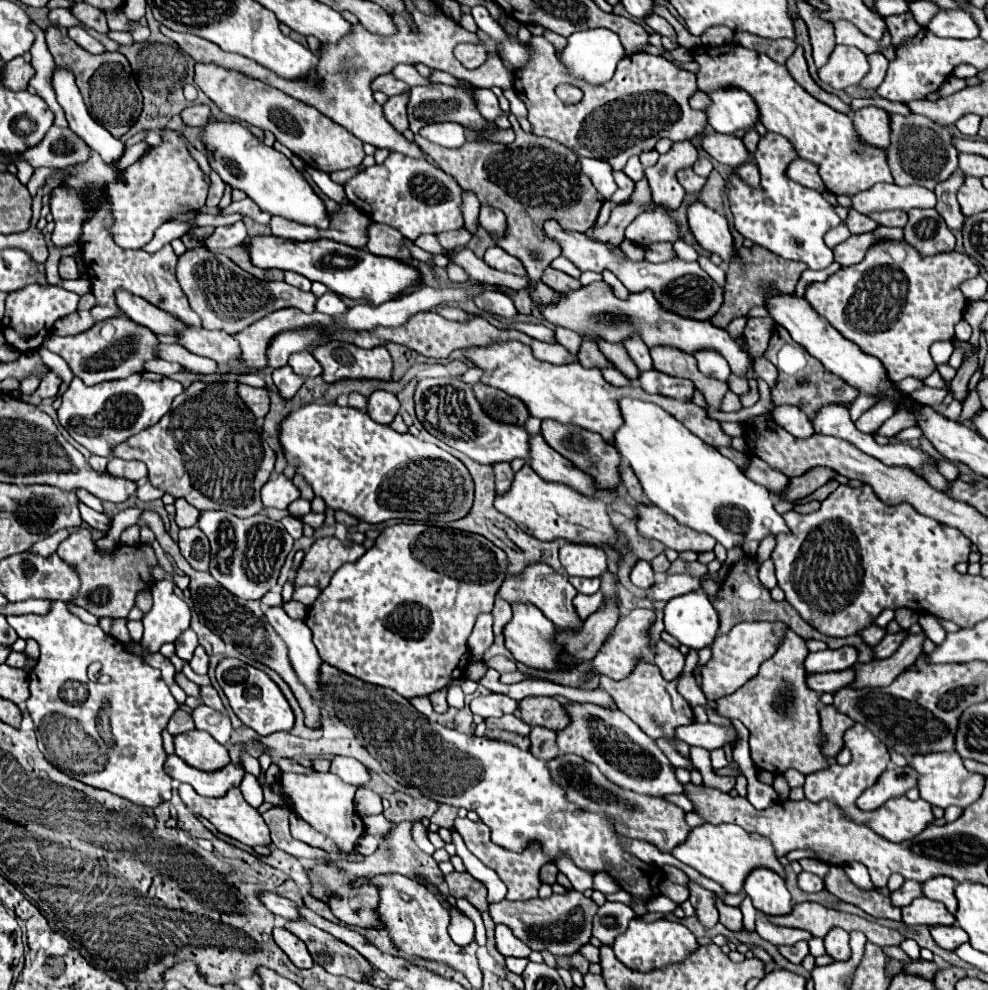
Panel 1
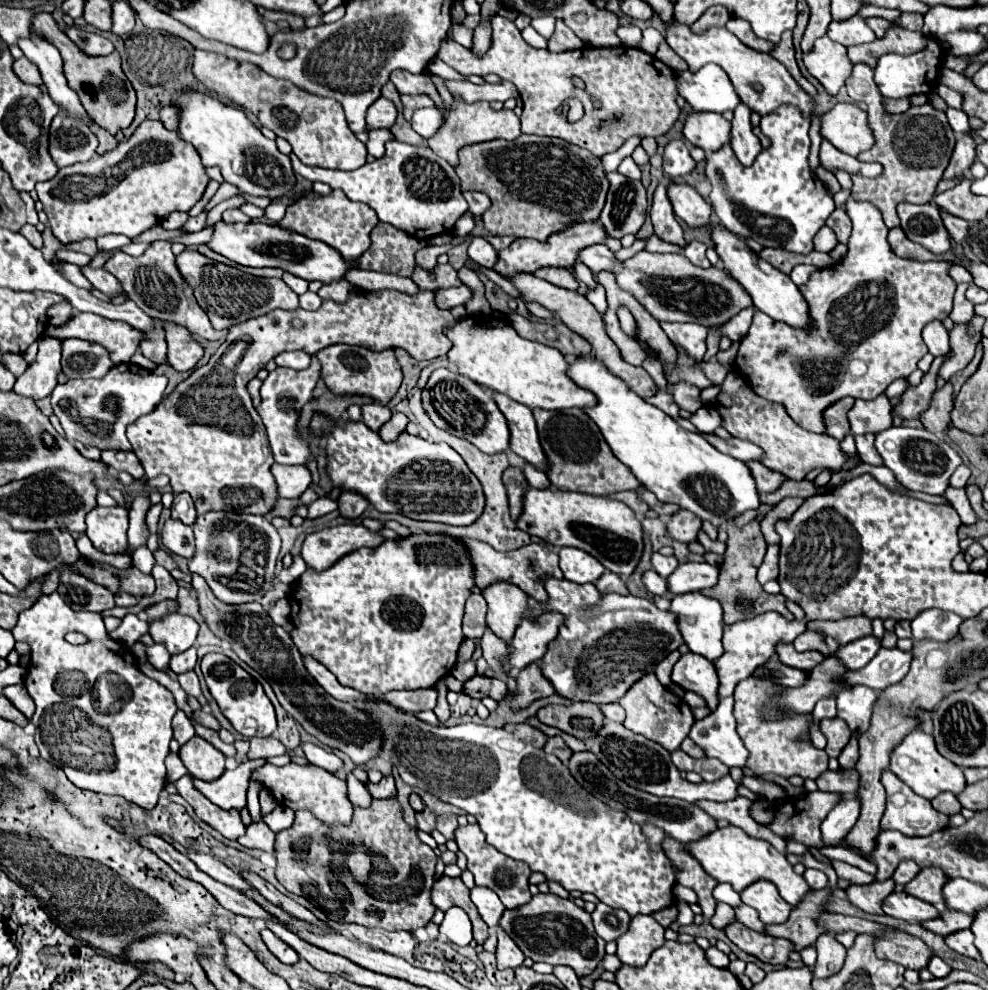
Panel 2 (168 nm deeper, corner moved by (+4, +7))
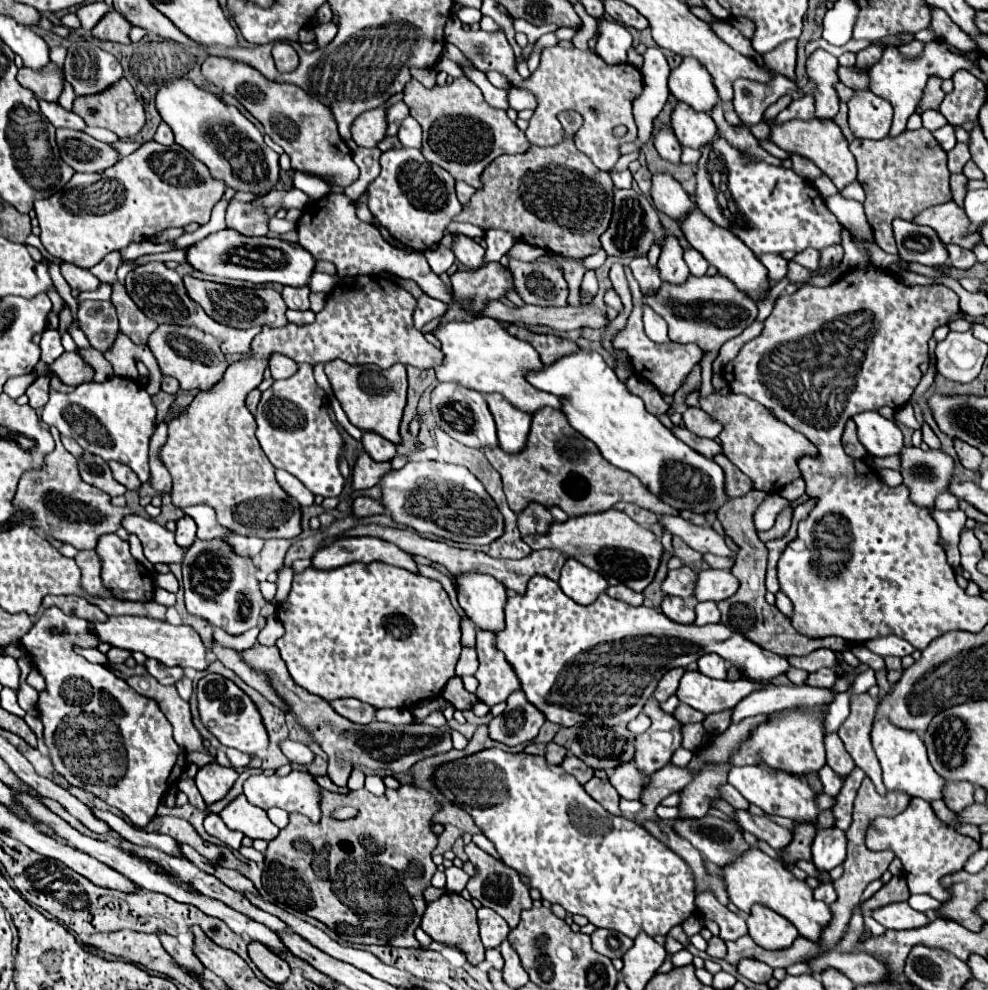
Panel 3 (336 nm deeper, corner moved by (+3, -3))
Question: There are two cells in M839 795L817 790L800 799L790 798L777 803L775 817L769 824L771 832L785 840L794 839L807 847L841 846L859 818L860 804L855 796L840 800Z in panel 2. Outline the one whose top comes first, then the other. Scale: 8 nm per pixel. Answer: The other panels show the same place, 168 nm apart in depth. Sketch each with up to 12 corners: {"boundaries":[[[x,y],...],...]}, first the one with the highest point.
{"boundaries":[[[817,790],[777,803],[771,832],[822,847],[821,825],[839,795]],[[855,796],[841,799],[821,825],[823,846],[841,846],[860,813]]]}

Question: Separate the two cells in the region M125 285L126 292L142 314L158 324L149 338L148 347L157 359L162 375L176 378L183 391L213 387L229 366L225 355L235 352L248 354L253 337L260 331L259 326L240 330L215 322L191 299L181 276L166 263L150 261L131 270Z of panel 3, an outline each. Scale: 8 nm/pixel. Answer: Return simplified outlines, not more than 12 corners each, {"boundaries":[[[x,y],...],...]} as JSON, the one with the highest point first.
{"boundaries":[[[150,261],[125,285],[146,318],[210,334],[226,355],[248,354],[259,326],[215,322],[181,276]],[[158,325],[148,347],[183,391],[209,390],[229,366],[215,337]]]}

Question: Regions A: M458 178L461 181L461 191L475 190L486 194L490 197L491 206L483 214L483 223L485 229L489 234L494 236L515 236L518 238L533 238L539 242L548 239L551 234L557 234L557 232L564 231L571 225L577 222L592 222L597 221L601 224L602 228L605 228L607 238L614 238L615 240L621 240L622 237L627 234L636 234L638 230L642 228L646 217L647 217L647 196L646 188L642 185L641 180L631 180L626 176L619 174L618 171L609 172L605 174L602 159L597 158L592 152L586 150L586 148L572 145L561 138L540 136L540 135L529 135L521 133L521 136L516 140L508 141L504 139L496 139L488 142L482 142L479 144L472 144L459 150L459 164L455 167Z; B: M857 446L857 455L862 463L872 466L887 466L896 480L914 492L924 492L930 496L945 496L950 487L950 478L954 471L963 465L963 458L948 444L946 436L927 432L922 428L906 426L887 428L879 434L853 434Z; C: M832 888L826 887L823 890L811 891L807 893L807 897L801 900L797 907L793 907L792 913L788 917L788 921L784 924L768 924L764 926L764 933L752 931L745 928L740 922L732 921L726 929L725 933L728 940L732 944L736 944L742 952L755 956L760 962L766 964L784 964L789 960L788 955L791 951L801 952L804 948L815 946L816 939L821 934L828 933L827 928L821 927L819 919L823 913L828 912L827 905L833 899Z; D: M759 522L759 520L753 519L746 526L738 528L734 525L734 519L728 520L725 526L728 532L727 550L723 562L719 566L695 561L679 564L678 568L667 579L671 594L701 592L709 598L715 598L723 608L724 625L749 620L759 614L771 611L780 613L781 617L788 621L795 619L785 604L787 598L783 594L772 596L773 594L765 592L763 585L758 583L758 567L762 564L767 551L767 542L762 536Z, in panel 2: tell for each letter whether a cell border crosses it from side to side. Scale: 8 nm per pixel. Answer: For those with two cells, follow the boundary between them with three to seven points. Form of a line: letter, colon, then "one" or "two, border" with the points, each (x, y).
A: two, border (607, 174), (608, 189), (597, 221)
B: two, border (875, 435), (874, 447), (883, 465)
C: two, border (764, 933), (787, 939), (791, 943), (792, 950)
D: two, border (719, 566), (717, 582), (712, 587), (704, 588), (700, 591)

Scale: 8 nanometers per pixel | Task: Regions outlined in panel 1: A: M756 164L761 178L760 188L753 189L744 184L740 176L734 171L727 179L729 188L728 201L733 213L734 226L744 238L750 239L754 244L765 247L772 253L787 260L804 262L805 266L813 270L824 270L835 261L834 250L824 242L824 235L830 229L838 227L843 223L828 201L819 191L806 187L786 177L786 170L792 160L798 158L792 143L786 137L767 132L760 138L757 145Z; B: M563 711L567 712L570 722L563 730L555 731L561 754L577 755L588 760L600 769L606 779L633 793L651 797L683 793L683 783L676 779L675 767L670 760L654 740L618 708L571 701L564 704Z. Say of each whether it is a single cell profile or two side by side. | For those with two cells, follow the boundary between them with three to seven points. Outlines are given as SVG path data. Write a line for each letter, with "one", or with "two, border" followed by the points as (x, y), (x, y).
A: one
B: one

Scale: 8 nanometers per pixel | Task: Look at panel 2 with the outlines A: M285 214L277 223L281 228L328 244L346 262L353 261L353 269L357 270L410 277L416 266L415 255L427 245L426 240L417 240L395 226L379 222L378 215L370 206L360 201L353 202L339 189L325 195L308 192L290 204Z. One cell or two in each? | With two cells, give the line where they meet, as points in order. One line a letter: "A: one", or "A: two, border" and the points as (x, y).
A: two, border (379, 223), (370, 233), (368, 249), (353, 261)

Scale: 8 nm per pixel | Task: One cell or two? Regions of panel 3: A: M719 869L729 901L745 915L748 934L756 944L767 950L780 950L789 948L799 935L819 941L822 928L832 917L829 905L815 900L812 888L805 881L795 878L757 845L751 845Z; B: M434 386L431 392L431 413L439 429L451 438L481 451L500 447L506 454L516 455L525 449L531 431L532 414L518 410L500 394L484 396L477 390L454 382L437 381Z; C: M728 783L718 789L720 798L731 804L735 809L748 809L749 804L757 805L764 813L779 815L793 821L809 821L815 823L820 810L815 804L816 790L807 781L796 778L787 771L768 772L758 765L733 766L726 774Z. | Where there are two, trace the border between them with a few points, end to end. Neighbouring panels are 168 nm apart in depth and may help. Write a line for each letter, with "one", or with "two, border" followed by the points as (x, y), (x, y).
A: two, border (745, 916), (756, 903), (763, 903), (780, 913), (800, 934)
B: two, border (485, 396), (488, 410), (496, 427), (499, 446)
C: two, border (727, 783), (730, 783), (750, 802)

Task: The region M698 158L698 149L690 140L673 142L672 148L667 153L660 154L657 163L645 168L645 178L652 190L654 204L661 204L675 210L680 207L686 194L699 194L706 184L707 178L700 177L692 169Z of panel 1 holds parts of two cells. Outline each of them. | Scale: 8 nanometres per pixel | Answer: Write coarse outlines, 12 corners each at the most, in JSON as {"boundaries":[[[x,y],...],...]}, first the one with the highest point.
{"boundaries":[[[673,142],[645,168],[654,204],[675,210],[686,193],[676,173],[692,167],[698,149]],[[692,167],[676,177],[686,194],[699,194],[707,180]]]}

